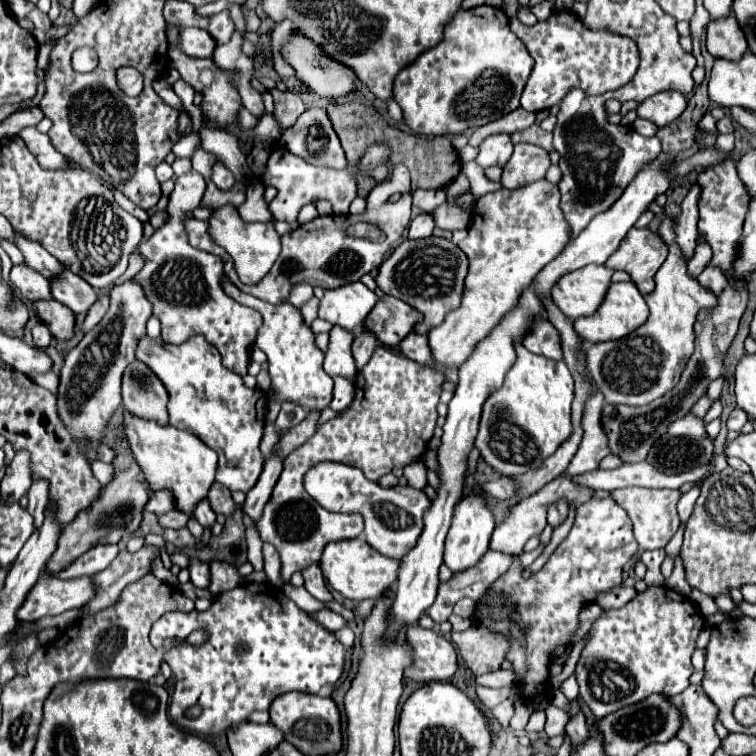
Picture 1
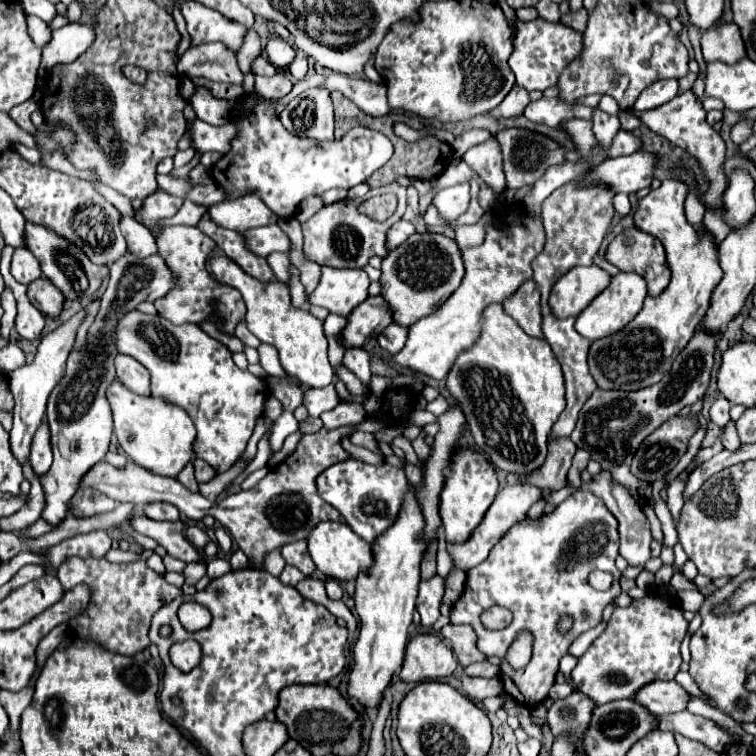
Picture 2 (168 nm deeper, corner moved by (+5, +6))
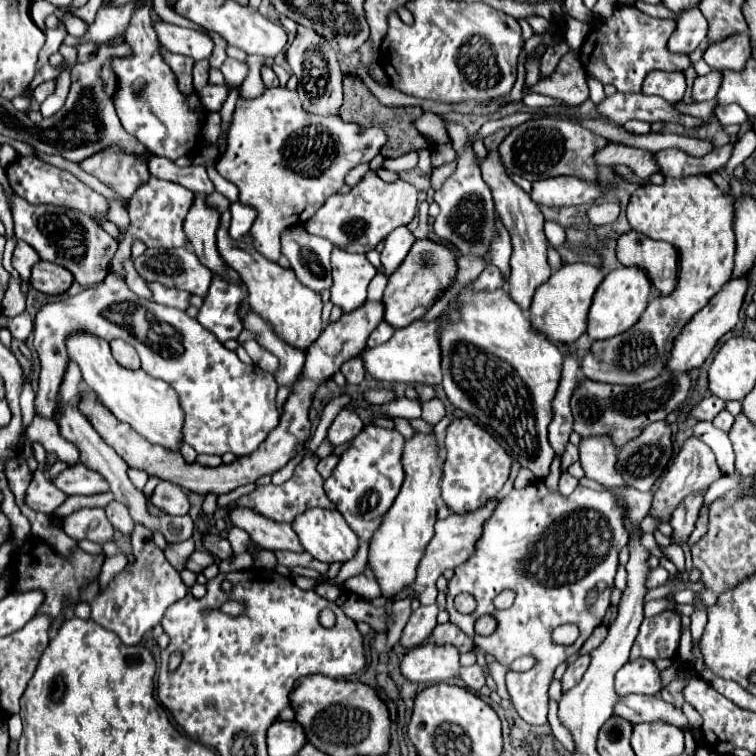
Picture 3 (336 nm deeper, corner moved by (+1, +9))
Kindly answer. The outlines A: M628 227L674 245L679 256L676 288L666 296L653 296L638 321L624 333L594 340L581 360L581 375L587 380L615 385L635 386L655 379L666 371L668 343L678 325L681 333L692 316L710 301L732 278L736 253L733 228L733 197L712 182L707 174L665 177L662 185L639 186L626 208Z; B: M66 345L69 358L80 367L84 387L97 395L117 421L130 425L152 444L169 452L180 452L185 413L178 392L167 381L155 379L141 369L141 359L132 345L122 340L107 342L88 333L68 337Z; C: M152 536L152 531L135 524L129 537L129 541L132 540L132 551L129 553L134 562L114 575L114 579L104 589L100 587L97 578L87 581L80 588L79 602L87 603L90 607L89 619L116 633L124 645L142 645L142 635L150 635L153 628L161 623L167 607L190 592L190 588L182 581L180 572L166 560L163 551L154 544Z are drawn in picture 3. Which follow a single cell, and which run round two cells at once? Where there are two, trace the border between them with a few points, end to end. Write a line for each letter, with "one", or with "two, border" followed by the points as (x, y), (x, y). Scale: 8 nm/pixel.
A: one
B: two, border (109, 342), (110, 352), (119, 364), (132, 370), (140, 369)
C: one

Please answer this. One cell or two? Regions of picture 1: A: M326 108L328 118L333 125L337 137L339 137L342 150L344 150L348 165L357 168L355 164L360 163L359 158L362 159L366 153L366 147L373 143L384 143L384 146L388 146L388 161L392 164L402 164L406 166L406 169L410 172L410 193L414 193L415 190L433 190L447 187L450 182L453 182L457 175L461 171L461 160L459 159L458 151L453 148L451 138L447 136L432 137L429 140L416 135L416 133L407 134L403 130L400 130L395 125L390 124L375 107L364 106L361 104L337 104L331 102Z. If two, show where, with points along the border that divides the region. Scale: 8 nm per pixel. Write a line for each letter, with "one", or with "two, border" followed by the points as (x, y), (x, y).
A: one

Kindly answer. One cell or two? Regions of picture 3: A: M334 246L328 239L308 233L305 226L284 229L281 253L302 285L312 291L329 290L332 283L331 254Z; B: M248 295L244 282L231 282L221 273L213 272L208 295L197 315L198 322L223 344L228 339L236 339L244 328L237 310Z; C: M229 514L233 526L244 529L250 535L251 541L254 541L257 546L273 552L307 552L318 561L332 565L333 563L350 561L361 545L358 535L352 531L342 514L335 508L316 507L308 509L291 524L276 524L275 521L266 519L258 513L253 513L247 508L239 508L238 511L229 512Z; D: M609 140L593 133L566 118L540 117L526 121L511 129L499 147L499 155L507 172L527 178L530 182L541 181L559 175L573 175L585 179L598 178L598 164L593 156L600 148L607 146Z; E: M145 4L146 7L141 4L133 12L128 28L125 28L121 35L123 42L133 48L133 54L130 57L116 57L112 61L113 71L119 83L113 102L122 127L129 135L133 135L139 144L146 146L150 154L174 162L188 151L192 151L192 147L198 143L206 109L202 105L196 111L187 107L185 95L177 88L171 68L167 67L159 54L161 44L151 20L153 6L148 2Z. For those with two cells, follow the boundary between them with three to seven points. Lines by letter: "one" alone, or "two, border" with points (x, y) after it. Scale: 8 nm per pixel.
A: one
B: one
C: two, border (291, 523), (291, 527), (305, 551)
D: one
E: one

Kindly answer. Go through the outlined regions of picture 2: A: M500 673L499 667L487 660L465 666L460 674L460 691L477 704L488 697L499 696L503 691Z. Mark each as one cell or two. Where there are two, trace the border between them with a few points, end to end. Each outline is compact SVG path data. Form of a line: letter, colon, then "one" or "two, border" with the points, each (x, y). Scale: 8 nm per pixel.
A: two, border (461, 674), (480, 676), (498, 677)

